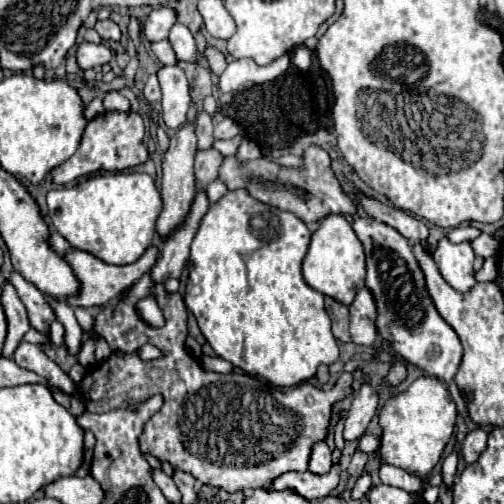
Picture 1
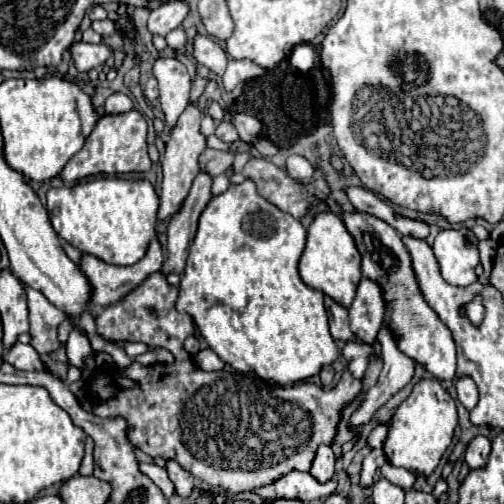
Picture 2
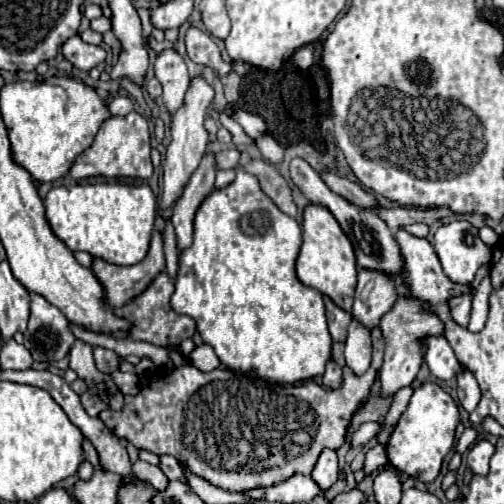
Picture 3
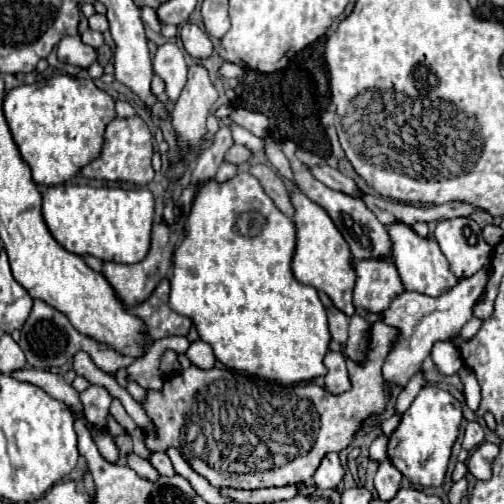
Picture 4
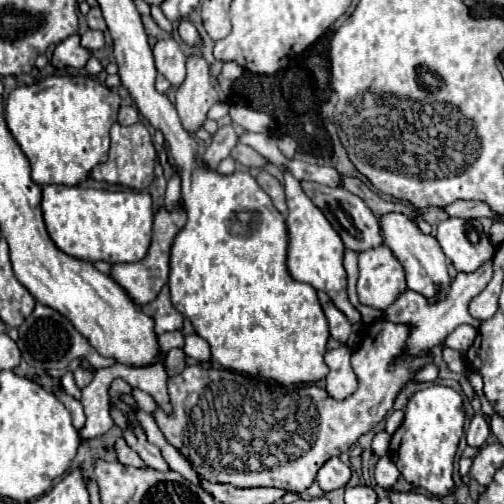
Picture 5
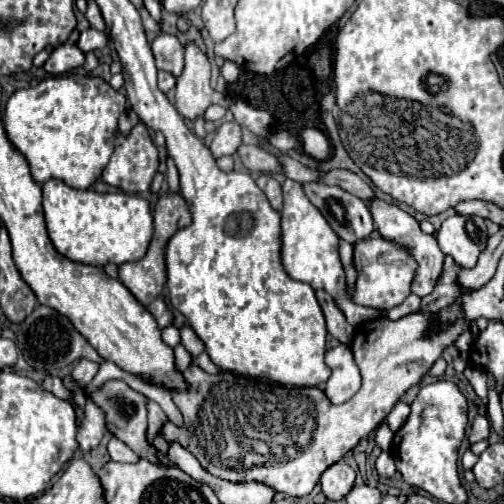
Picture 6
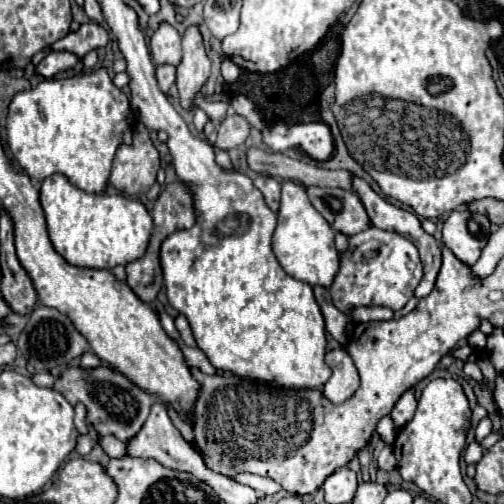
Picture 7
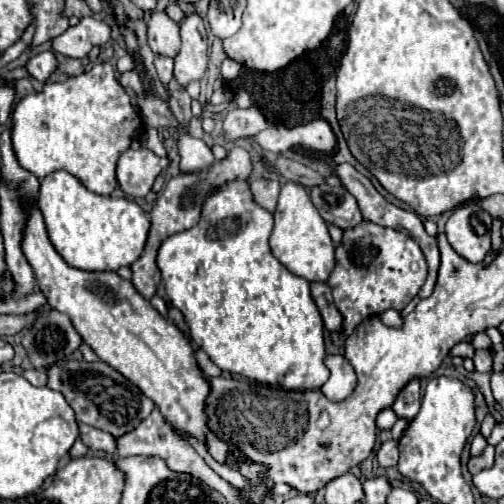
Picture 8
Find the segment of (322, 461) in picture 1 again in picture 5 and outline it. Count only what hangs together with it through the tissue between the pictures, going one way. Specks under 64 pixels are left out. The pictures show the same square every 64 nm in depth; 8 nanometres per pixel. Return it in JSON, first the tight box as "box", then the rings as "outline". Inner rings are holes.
{"box":[316,456,352,492],"outline":[[[334,456],[320,468],[320,472],[316,476],[316,482],[320,484],[320,488],[324,492],[332,492],[332,490],[344,488],[348,484],[350,476],[352,476],[352,468],[342,464],[340,458]]]}

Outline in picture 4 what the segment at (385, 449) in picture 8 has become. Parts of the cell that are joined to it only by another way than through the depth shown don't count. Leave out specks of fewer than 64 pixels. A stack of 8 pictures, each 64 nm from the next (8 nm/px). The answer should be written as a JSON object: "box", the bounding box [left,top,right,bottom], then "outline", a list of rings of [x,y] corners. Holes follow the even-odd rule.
{"box":[374,458,402,502],"outline":[[[388,458],[384,462],[380,462],[378,472],[374,476],[374,486],[376,486],[378,498],[380,500],[386,500],[386,502],[390,498],[394,498],[394,494],[400,488],[400,480],[402,480],[402,474],[394,468],[394,464]]]}

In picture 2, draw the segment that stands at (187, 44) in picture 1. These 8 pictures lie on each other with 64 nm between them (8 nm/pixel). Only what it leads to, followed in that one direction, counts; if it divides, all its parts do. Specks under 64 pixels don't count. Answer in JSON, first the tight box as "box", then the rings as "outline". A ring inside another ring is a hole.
{"box":[166,28,186,54],"outline":[[[182,28],[172,30],[172,32],[166,36],[166,42],[168,42],[170,48],[174,48],[174,50],[180,54],[182,48],[184,48],[184,44],[186,44],[186,34],[184,34],[184,30],[182,30]]]}

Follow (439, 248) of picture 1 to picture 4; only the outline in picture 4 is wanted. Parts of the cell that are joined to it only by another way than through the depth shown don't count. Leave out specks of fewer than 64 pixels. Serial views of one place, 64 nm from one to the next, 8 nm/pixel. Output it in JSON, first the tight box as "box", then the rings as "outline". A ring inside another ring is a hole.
{"box":[434,218,492,278],"outline":[[[452,218],[438,222],[434,238],[444,252],[450,270],[458,278],[472,276],[490,264],[492,248],[486,244],[482,228],[470,218]]]}

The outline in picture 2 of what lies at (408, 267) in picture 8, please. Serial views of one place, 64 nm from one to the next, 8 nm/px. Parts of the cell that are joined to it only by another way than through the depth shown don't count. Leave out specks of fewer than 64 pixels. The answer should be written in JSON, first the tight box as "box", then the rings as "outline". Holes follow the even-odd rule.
{"box":[348,278,388,344],"outline":[[[362,278],[356,298],[348,308],[348,312],[350,312],[352,332],[364,342],[372,344],[388,312],[388,302],[384,300],[382,288],[374,280]]]}

